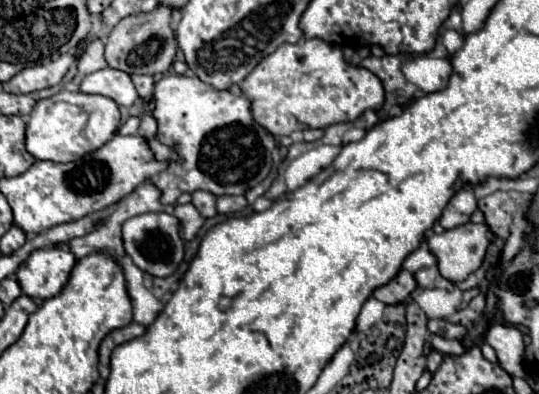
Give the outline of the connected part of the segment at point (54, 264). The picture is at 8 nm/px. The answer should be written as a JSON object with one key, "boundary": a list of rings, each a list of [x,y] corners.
{"boundary":[[[44,247],[30,253],[18,267],[16,279],[24,295],[32,299],[50,299],[66,285],[76,257],[68,249]]]}

